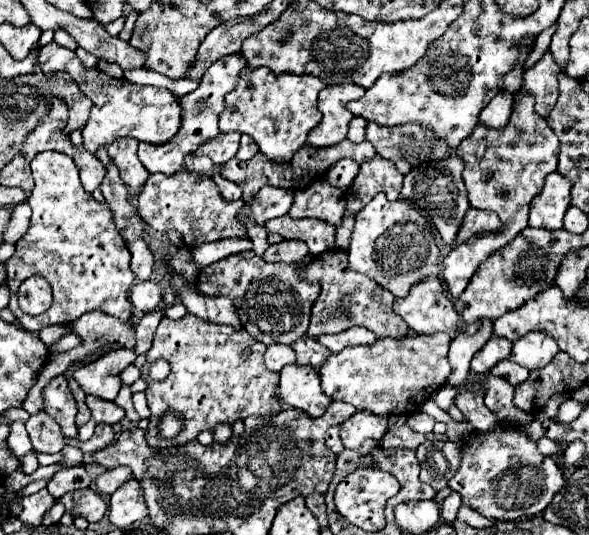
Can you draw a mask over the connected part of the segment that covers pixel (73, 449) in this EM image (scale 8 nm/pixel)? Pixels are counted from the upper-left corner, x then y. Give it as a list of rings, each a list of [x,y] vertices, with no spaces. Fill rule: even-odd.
[[[70,444],[62,450],[62,454],[64,454],[62,464],[67,466],[75,466],[81,463],[82,458],[84,458],[84,452],[78,446],[70,446]]]

